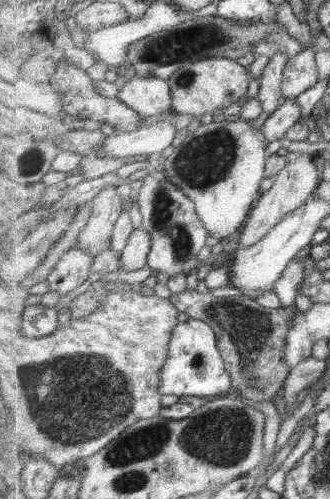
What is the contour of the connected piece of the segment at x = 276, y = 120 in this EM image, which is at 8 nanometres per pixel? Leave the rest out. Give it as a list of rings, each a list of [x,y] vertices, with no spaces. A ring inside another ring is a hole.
[[[294,98],[284,99],[282,105],[263,124],[264,136],[268,142],[281,140],[286,143],[286,133],[298,122],[305,120],[302,107]]]

